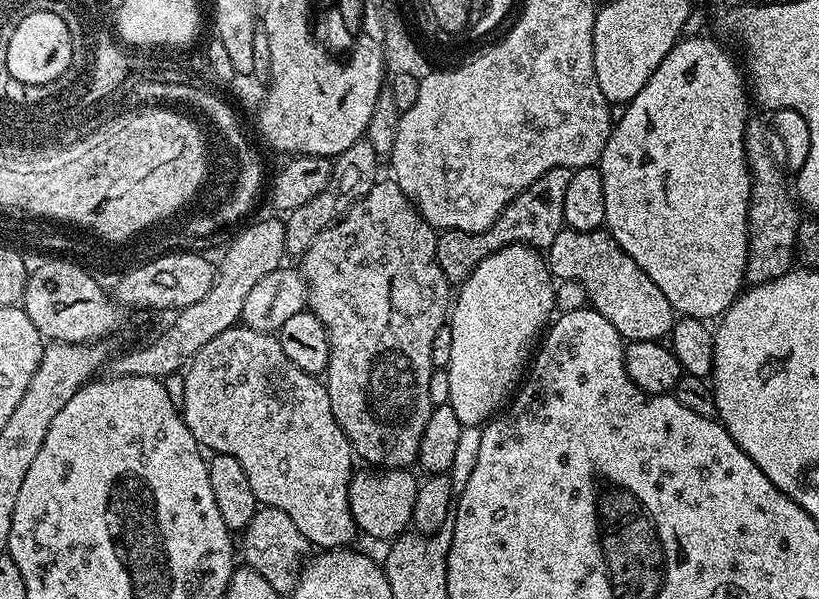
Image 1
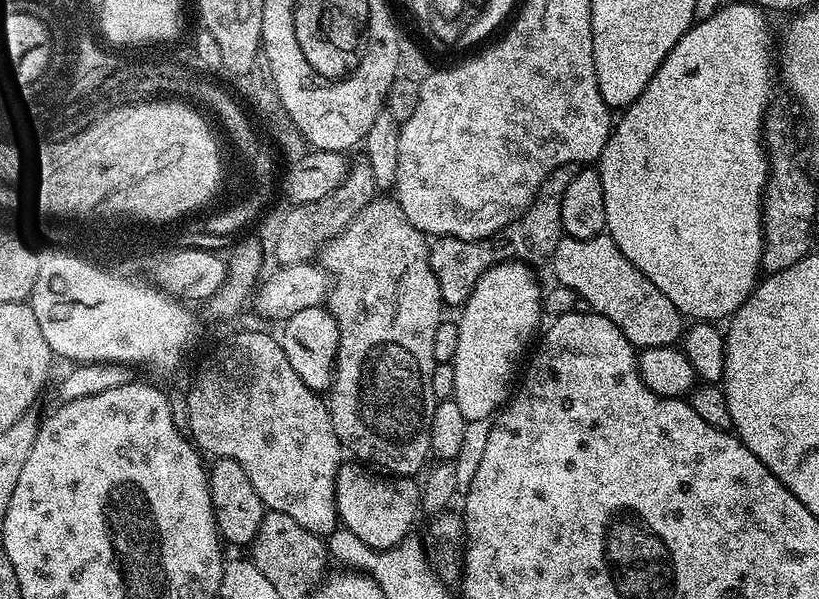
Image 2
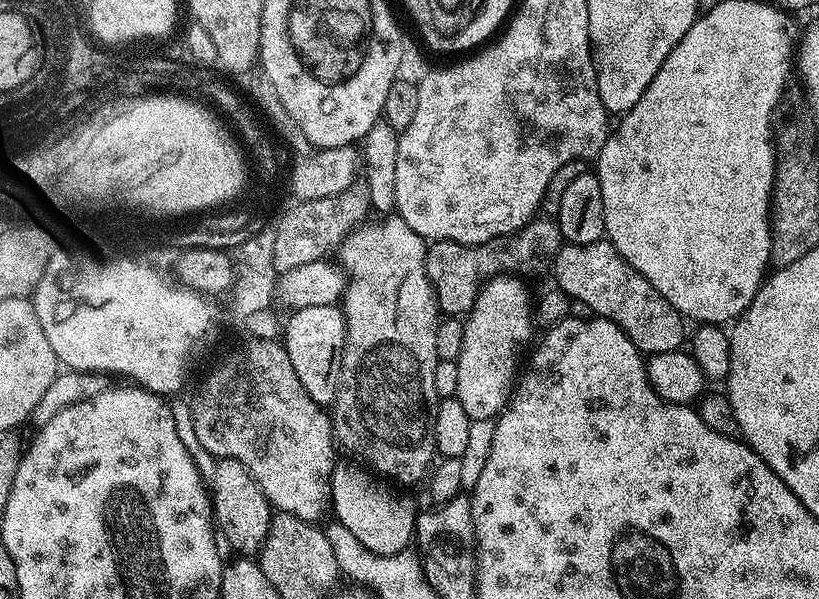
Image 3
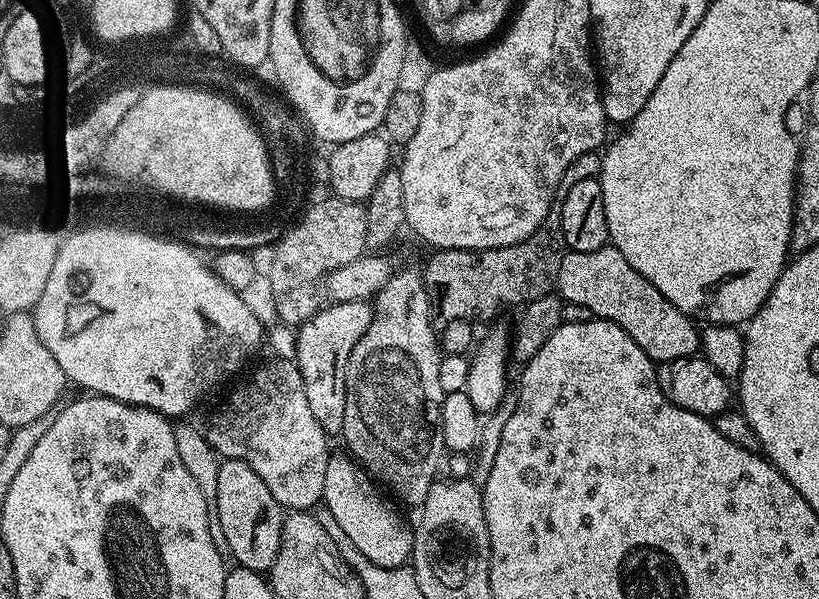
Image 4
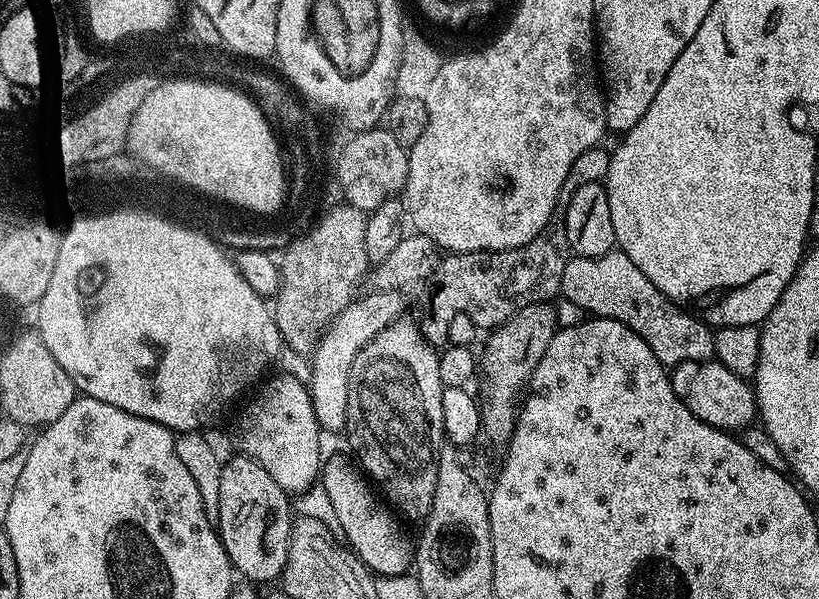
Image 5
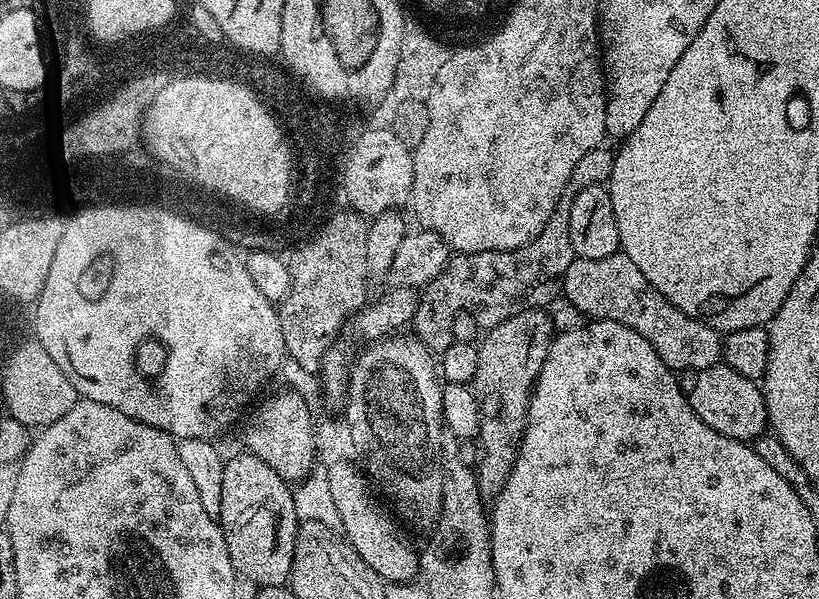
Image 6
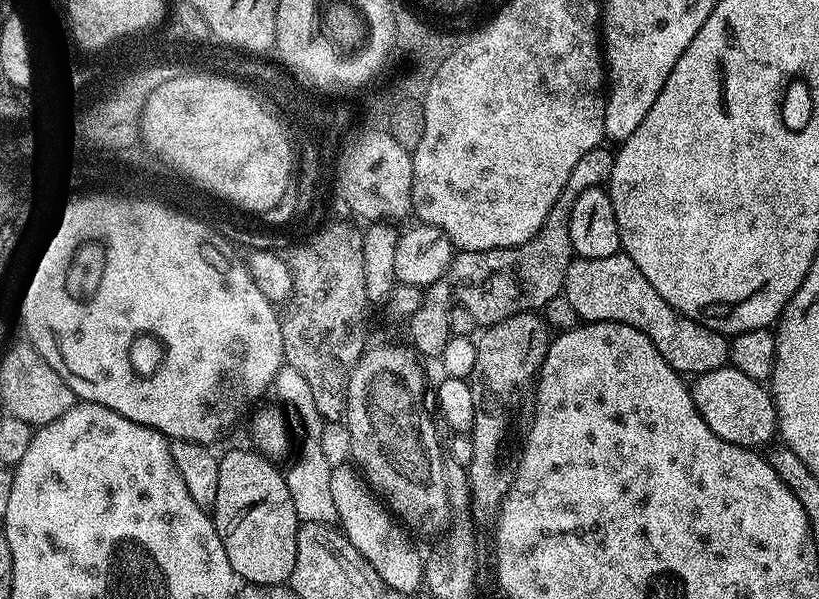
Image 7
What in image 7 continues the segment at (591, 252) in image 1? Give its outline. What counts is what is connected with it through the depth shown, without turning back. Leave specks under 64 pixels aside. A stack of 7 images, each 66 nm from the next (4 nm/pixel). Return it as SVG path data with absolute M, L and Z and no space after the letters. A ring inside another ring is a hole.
M623 251L614 253L610 258L576 258L566 270L564 279L563 299L568 299L568 304L580 315L579 319L584 322L595 322L597 320L609 320L610 322L622 322L626 326L634 326L634 330L642 330L650 342L654 342L654 350L666 358L668 365L674 371L683 374L688 378L702 376L712 370L718 370L729 363L728 345L729 337L722 332L715 332L690 318L686 318L650 282L646 282L646 274L634 266L634 262Z

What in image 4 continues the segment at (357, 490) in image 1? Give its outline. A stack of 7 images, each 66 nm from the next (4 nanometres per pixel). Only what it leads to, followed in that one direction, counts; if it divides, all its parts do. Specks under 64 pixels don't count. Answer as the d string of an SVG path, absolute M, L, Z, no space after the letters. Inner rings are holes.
M329 455L326 462L323 507L332 513L343 533L350 538L354 546L370 562L384 568L396 568L407 565L412 558L413 529L410 527L409 521L407 524L384 501L385 493L377 487L373 477L351 455L343 455Z

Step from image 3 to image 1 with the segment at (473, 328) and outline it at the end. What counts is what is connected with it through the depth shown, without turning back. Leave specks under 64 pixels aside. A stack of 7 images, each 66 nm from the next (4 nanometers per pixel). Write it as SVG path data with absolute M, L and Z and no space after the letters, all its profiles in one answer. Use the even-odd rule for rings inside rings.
M511 244L482 258L482 262L478 262L464 283L459 285L457 292L460 293L457 296L455 293L450 304L453 337L450 360L446 367L450 378L448 405L454 414L458 414L460 424L480 426L493 419L505 407L506 401L513 395L529 367L530 357L556 306L554 277L548 270L545 257L537 249L530 248L527 244Z

